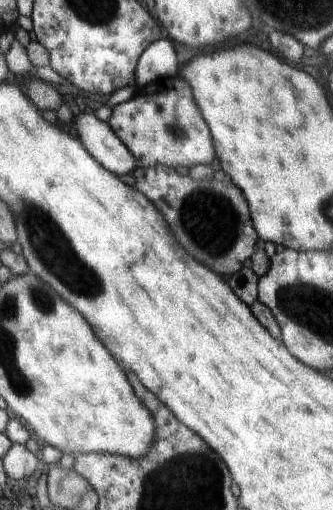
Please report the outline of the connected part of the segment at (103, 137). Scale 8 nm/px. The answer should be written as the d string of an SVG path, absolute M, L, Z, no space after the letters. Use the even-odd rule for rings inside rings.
M86 113L75 115L73 121L82 146L108 172L124 174L136 168L135 158L107 122L96 118L95 114Z

